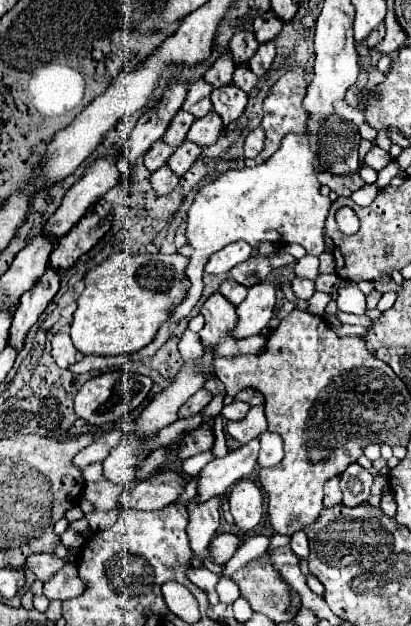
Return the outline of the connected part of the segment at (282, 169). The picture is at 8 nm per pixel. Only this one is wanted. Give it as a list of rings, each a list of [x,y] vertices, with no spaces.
[[[308,129],[304,135],[288,133],[282,139],[280,149],[264,163],[256,167],[226,171],[216,181],[204,185],[198,191],[192,207],[188,209],[188,229],[186,229],[188,243],[194,247],[194,253],[190,255],[190,265],[186,269],[186,277],[190,279],[192,287],[186,299],[178,305],[178,311],[174,311],[170,321],[162,325],[162,331],[158,331],[154,343],[138,351],[136,357],[154,355],[156,349],[168,341],[170,325],[190,315],[190,311],[194,309],[194,305],[202,295],[204,289],[202,275],[210,255],[220,251],[228,243],[240,239],[248,241],[252,247],[256,247],[260,241],[298,243],[308,251],[308,255],[320,255],[324,251],[324,221],[332,201],[320,195],[320,183],[316,179],[316,171],[312,163],[314,135],[316,131],[312,129]]]

